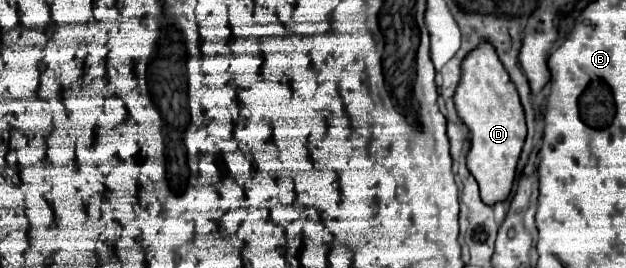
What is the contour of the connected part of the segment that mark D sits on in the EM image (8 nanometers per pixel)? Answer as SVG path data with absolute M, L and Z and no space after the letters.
M481 43L481 47L477 47L477 51L465 59L463 77L455 93L455 107L471 133L467 167L479 183L481 199L487 205L505 201L513 189L515 169L527 137L527 127L517 89L489 43Z

